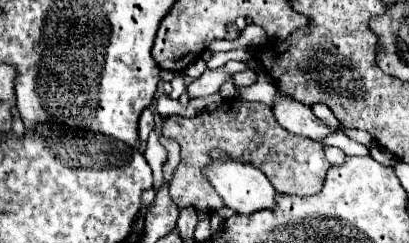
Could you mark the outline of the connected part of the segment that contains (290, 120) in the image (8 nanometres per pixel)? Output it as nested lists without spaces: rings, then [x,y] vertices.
[[[276,95],[274,115],[276,115],[278,123],[284,129],[288,129],[290,133],[302,135],[302,137],[308,137],[308,139],[316,139],[318,143],[322,143],[328,135],[334,133],[324,121],[320,121],[310,111],[310,107],[306,107],[304,103],[286,99],[282,95]]]

